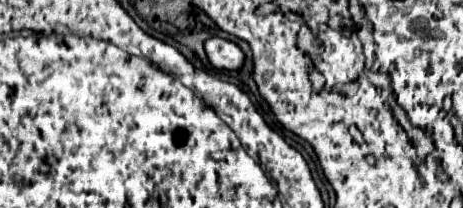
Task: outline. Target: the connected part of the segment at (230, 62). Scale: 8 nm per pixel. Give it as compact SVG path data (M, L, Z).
M221 37L207 39L205 51L211 65L217 69L239 69L245 63L245 53L233 41Z

